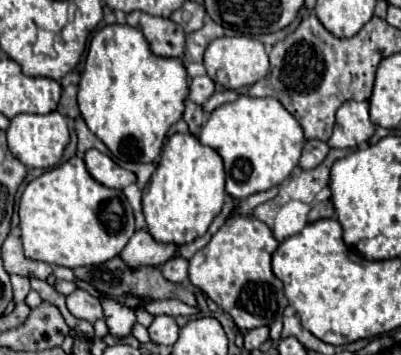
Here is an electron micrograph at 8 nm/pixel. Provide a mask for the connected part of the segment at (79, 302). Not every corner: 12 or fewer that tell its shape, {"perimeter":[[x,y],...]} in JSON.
{"perimeter":[[84,290],[66,296],[76,318],[92,324],[104,316],[100,300]]}

